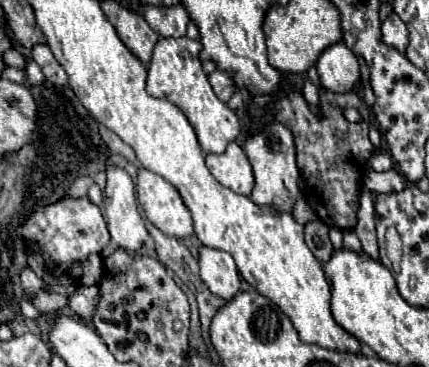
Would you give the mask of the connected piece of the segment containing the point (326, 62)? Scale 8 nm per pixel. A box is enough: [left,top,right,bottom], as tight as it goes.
[316,41,360,93]

